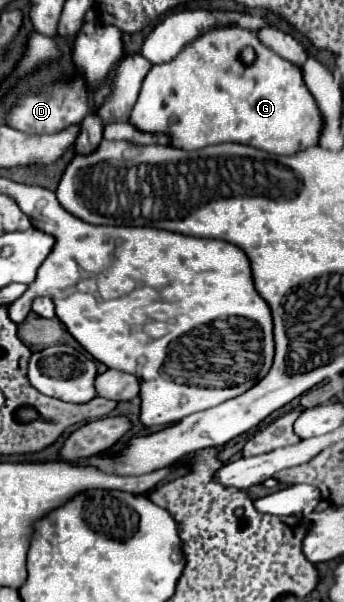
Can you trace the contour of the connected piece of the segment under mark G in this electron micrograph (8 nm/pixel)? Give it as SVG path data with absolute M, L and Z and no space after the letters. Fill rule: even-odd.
M228 25L202 33L176 59L154 65L142 83L128 123L108 125L104 139L166 145L170 137L170 145L184 151L220 143L242 143L274 155L294 155L318 145L322 127L320 107L308 87L304 87L300 67L268 49L256 31ZM242 47L254 47L256 61L252 65L244 65L238 59Z

